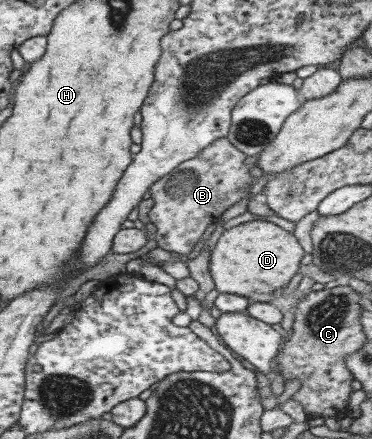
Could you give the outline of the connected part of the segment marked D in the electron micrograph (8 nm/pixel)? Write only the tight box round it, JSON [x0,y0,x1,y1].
[209,220,304,302]

